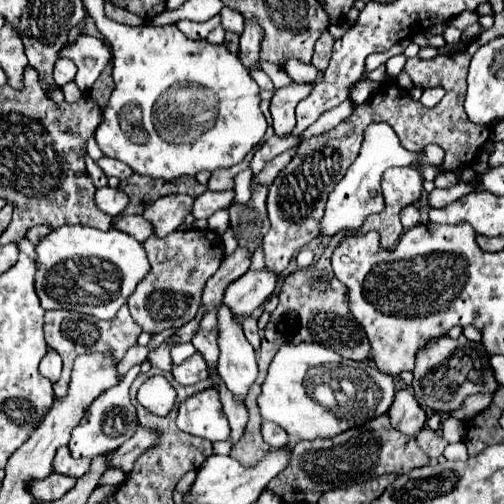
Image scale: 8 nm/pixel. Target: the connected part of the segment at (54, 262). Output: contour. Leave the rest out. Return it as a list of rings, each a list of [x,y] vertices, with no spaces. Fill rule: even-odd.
[[[83,225],[59,227],[37,245],[35,289],[45,311],[65,309],[97,319],[113,319],[127,303],[135,285],[147,277],[149,269],[143,245],[119,229],[99,231]],[[91,257],[103,263],[89,263]]]

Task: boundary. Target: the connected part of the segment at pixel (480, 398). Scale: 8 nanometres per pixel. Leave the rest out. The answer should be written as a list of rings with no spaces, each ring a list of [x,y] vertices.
[[[471,395],[471,397],[465,399],[463,409],[453,411],[451,415],[457,417],[457,419],[471,419],[475,413],[481,413],[483,409],[487,409],[489,403],[491,403],[491,399],[493,399],[491,395]]]

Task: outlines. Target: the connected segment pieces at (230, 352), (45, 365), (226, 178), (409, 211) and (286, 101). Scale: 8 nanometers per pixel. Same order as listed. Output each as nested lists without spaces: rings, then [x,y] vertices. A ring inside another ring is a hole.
[[[225,305],[219,307],[219,349],[217,371],[235,401],[243,403],[257,379],[257,361],[241,325],[231,317],[231,311]]]
[[[49,349],[47,355],[41,359],[39,371],[49,379],[49,381],[57,381],[59,373],[61,373],[61,357],[55,349]]]
[[[243,163],[237,165],[237,167],[231,167],[231,169],[217,169],[213,171],[207,187],[211,191],[225,191],[225,189],[233,189],[233,179],[235,179],[235,173],[239,173],[243,169]]]
[[[411,205],[411,207],[403,209],[403,213],[401,213],[401,223],[403,223],[405,231],[407,231],[407,229],[411,229],[411,227],[415,227],[415,225],[419,223],[419,211],[417,211],[417,207],[415,207],[415,205]]]
[[[293,83],[291,87],[277,89],[271,99],[271,117],[273,117],[273,129],[277,137],[287,137],[291,129],[295,127],[295,107],[297,103],[311,93],[311,85]]]

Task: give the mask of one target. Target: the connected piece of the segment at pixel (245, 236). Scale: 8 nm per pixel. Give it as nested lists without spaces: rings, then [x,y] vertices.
[[[257,185],[247,203],[233,201],[229,207],[231,229],[235,233],[235,239],[239,241],[241,247],[247,247],[251,253],[255,251],[257,245],[261,245],[269,229],[267,211],[265,211],[267,191],[269,191],[267,185]]]

